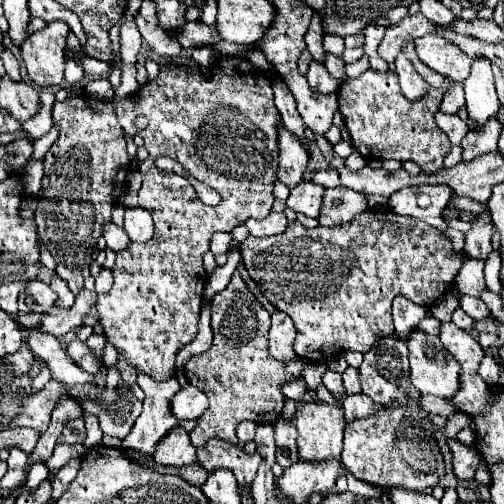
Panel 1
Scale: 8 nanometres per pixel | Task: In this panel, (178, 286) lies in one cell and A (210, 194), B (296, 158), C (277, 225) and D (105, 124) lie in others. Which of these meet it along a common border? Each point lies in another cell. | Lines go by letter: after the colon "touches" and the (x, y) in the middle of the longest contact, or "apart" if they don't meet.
A: touches (212, 188)
B: touches (278, 152)
C: touches (257, 218)
D: touches (116, 116)

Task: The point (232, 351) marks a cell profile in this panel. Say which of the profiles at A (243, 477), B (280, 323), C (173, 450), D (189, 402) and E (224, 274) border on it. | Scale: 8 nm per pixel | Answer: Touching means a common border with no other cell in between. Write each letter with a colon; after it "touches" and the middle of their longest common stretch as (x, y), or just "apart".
A: touches (219, 439)
B: touches (267, 344)
C: touches (190, 441)
D: touches (204, 394)
E: touches (225, 286)

